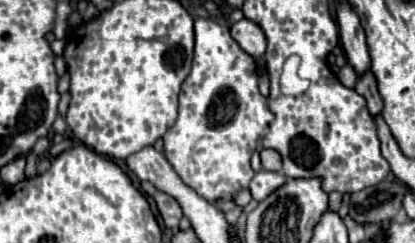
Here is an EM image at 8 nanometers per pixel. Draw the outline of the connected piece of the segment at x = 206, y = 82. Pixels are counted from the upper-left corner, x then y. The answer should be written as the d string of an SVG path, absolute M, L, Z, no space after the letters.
M197 18L195 20L193 66L181 90L183 90L183 96L179 96L177 122L163 136L165 158L175 168L179 178L207 202L213 204L217 198L233 200L239 188L249 186L255 174L251 170L249 158L257 148L259 136L267 132L267 126L273 120L271 110L267 108L267 98L259 92L257 62L251 56L247 56L247 52L243 52L239 44L235 44L233 36L229 34L229 28L217 24L211 18Z

